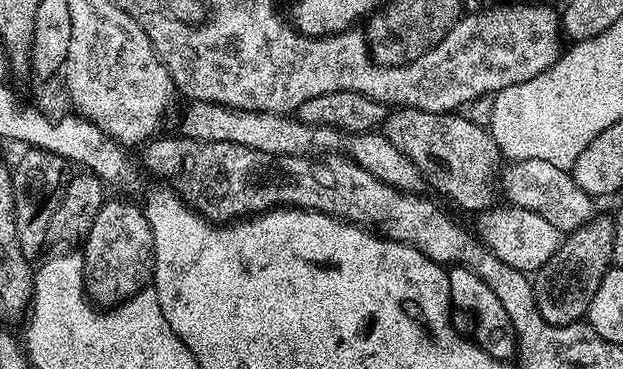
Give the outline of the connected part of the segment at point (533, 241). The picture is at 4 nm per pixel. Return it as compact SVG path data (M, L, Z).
M496 204L480 213L479 232L477 238L488 250L491 250L509 268L517 268L524 272L541 269L557 252L561 241L561 231L553 228L549 220L537 216L537 212L522 210L510 204Z

